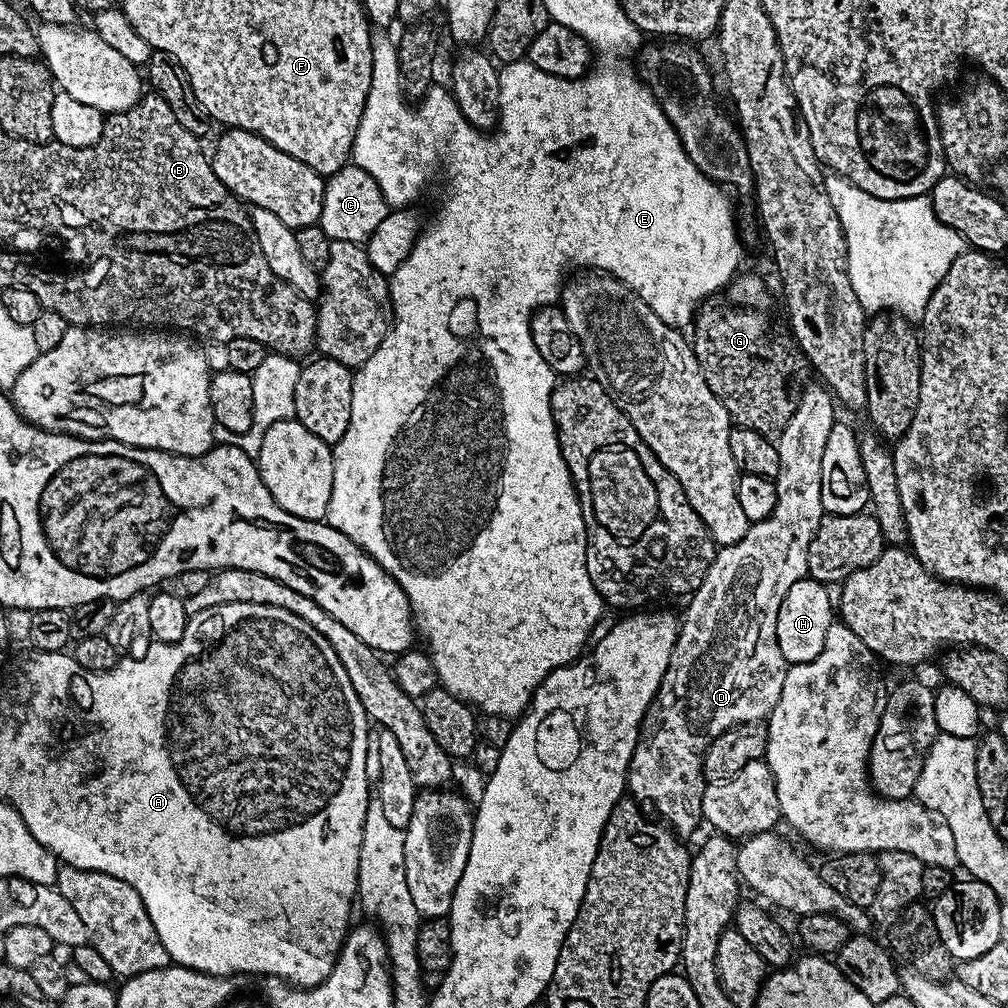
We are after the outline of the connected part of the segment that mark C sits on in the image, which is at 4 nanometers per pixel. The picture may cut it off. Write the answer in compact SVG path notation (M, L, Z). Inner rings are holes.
M349 162L335 174L327 177L324 185L324 202L320 215L320 228L329 240L345 240L363 245L378 230L382 218L389 214L390 206L378 182L366 170L362 170L354 162Z

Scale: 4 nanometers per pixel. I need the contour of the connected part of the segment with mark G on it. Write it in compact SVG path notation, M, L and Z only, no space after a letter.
M708 302L695 313L694 351L696 361L700 363L702 374L710 390L726 406L729 421L733 425L749 428L769 438L779 437L790 422L797 404L800 403L802 384L788 380L792 376L792 364L788 361L788 352L780 344L768 344L768 332L764 329L764 315L760 310L749 310L739 306L723 308L720 304Z

